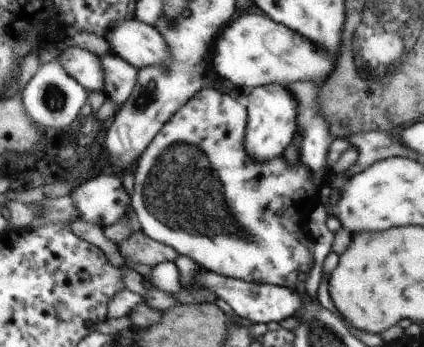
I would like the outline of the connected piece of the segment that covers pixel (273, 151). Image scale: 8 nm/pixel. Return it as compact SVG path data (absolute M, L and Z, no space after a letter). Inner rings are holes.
M268 84L248 91L248 130L245 146L256 160L267 162L270 158L281 156L283 148L293 140L295 116L298 116L298 102L285 87Z

